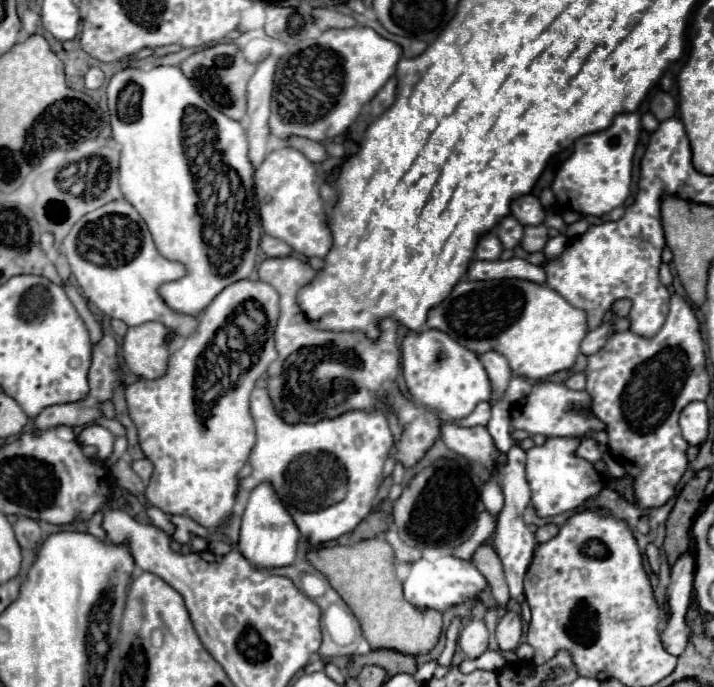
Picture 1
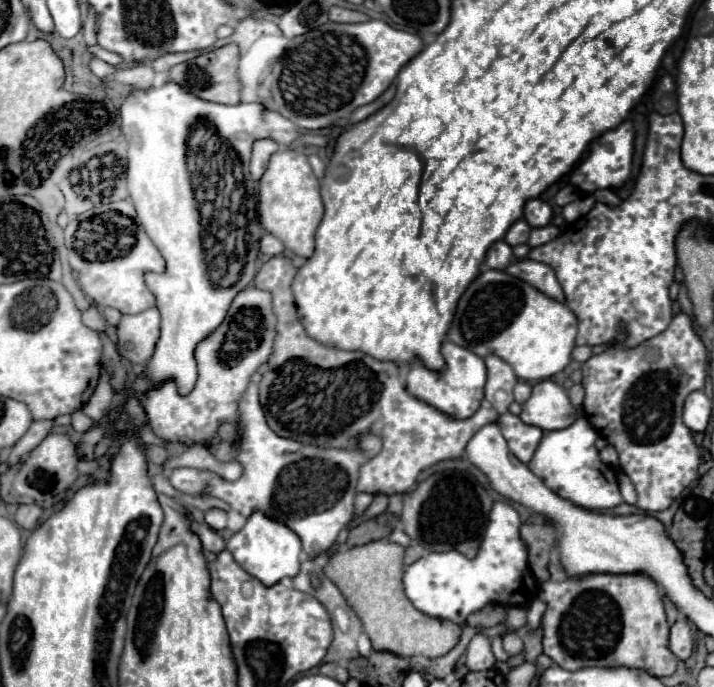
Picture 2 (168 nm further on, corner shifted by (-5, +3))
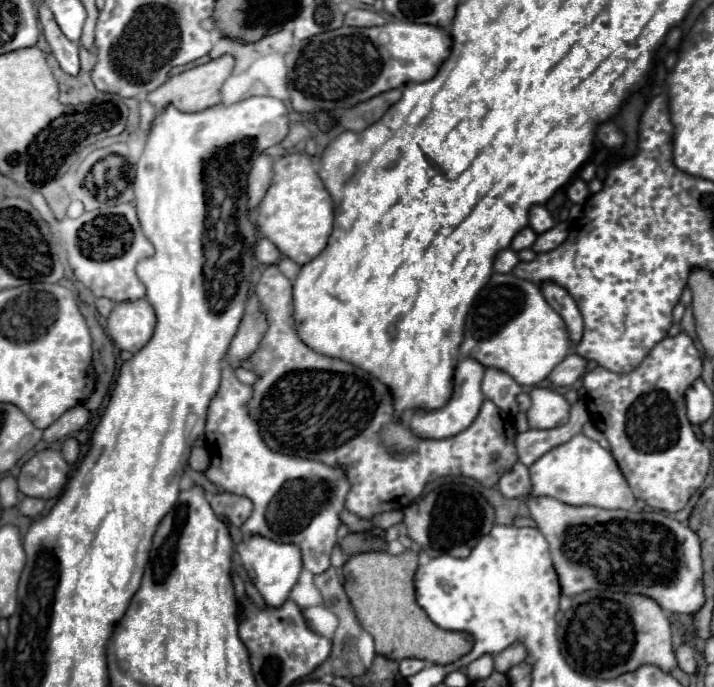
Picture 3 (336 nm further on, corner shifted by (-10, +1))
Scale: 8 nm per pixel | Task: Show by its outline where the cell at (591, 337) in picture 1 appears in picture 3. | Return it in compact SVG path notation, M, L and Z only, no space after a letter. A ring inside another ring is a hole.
M570 353L560 365L554 367L552 375L548 377L554 385L562 387L562 385L572 385L578 377L582 377L586 371L586 359L576 355L576 353Z

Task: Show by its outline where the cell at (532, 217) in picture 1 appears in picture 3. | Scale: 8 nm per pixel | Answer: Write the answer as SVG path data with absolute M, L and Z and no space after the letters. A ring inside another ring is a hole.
M534 205L530 209L530 227L536 231L536 233L544 233L548 231L550 227L554 225L548 209L544 205Z

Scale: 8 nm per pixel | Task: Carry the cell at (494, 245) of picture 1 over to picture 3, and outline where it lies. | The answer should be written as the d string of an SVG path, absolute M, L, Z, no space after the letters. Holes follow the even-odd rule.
M502 249L496 259L494 259L494 271L504 271L504 273L510 273L514 269L514 265L518 263L518 253L512 251L512 249Z

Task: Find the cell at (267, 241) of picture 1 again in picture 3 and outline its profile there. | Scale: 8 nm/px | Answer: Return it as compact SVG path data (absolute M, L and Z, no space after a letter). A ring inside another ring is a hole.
M266 237L258 239L258 243L254 245L254 255L256 255L256 259L260 263L266 263L266 265L274 265L282 257L280 251L278 251L278 247L270 239L266 239Z

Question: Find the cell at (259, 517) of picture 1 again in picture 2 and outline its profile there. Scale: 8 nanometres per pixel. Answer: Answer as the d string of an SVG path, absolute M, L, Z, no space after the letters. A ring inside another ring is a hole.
M255 511L245 527L237 531L229 541L227 541L227 551L233 555L233 559L255 579L259 579L263 585L271 587L279 583L285 577L295 577L299 573L301 565L301 541L299 537L287 529L283 523L273 521L265 517L263 513Z

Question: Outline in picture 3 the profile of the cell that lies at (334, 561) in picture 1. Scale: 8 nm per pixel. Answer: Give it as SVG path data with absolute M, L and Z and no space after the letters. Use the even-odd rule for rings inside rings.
M412 549L400 555L390 555L386 551L352 555L342 565L346 595L354 607L360 625L374 637L376 653L394 661L416 657L440 665L452 663L472 649L474 637L462 631L444 631L436 627L428 619L428 615L424 615L424 609L416 603L416 591L412 583L416 567L418 553Z

